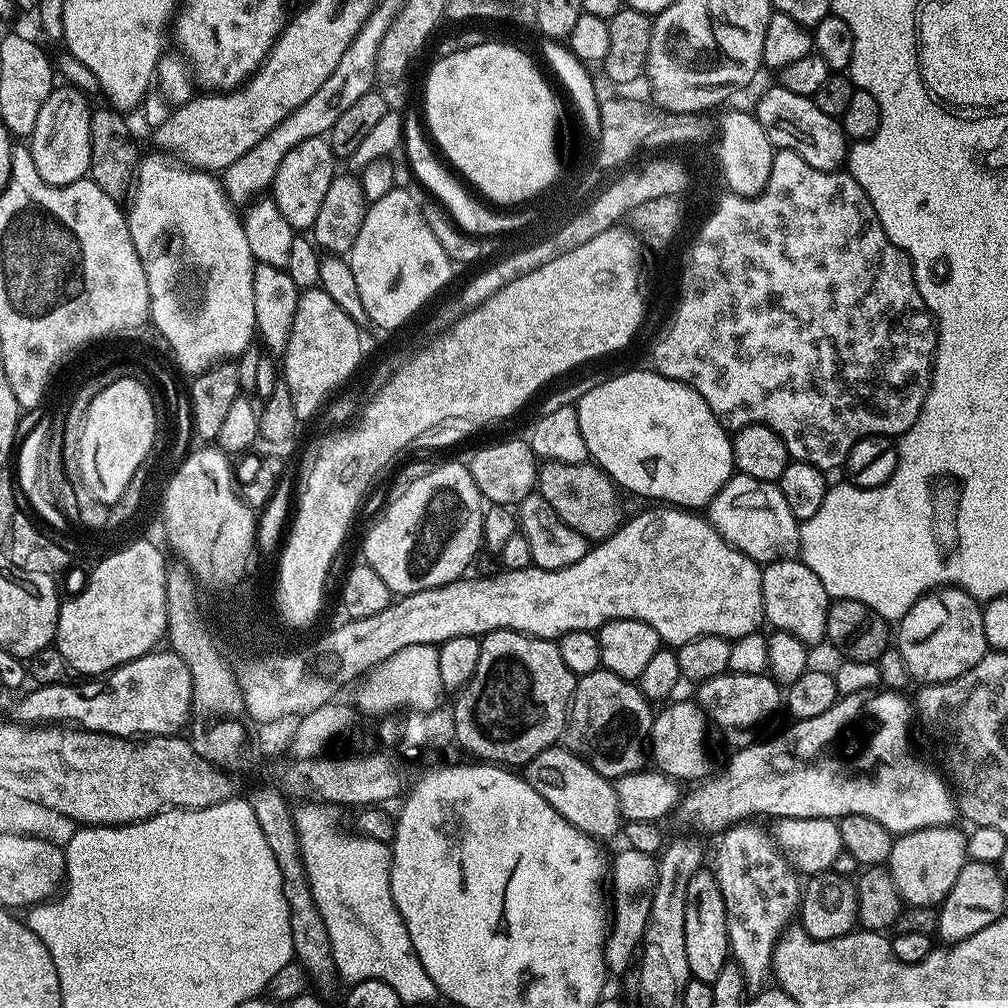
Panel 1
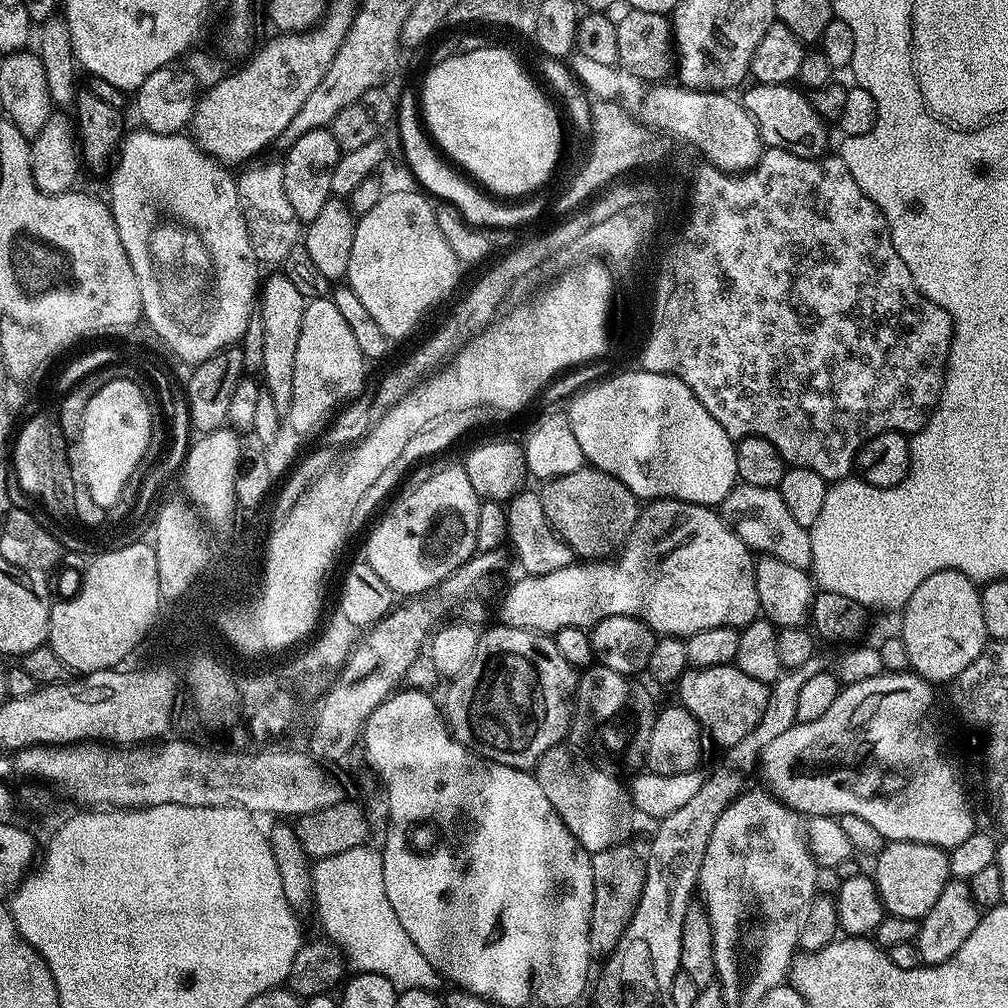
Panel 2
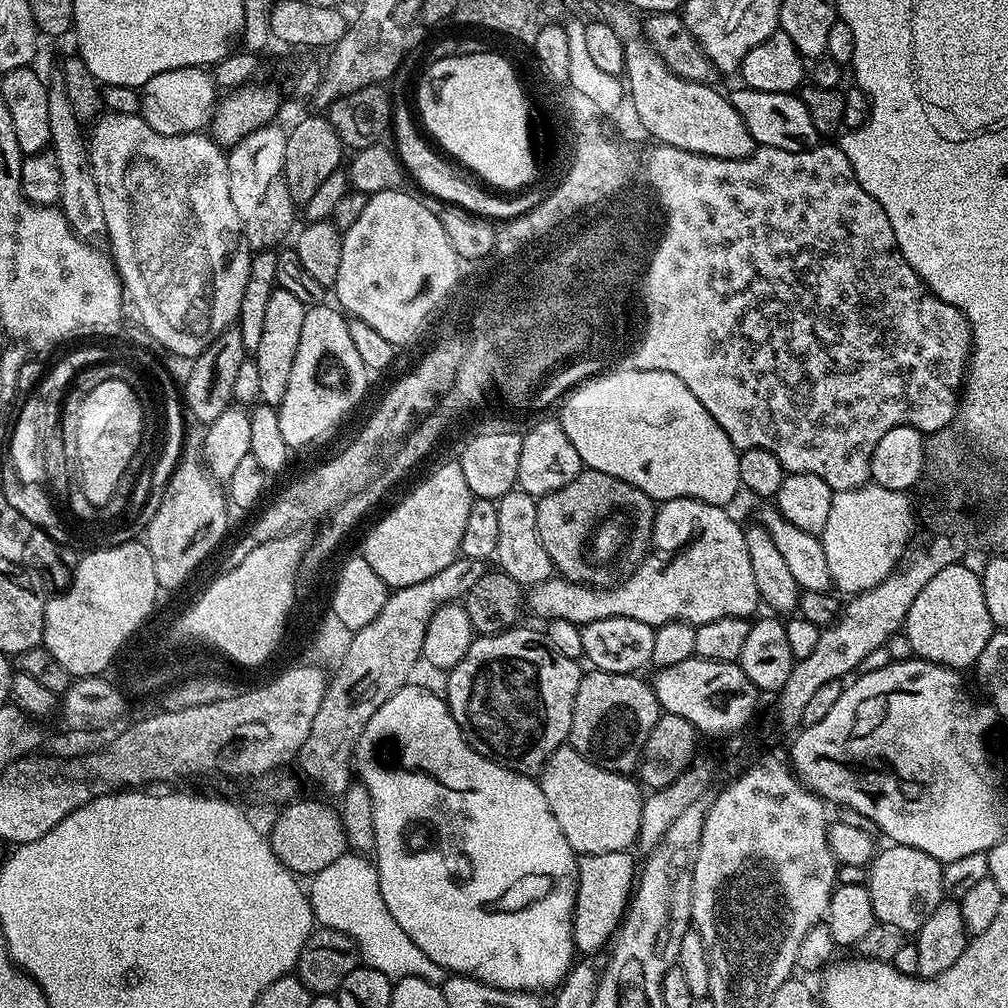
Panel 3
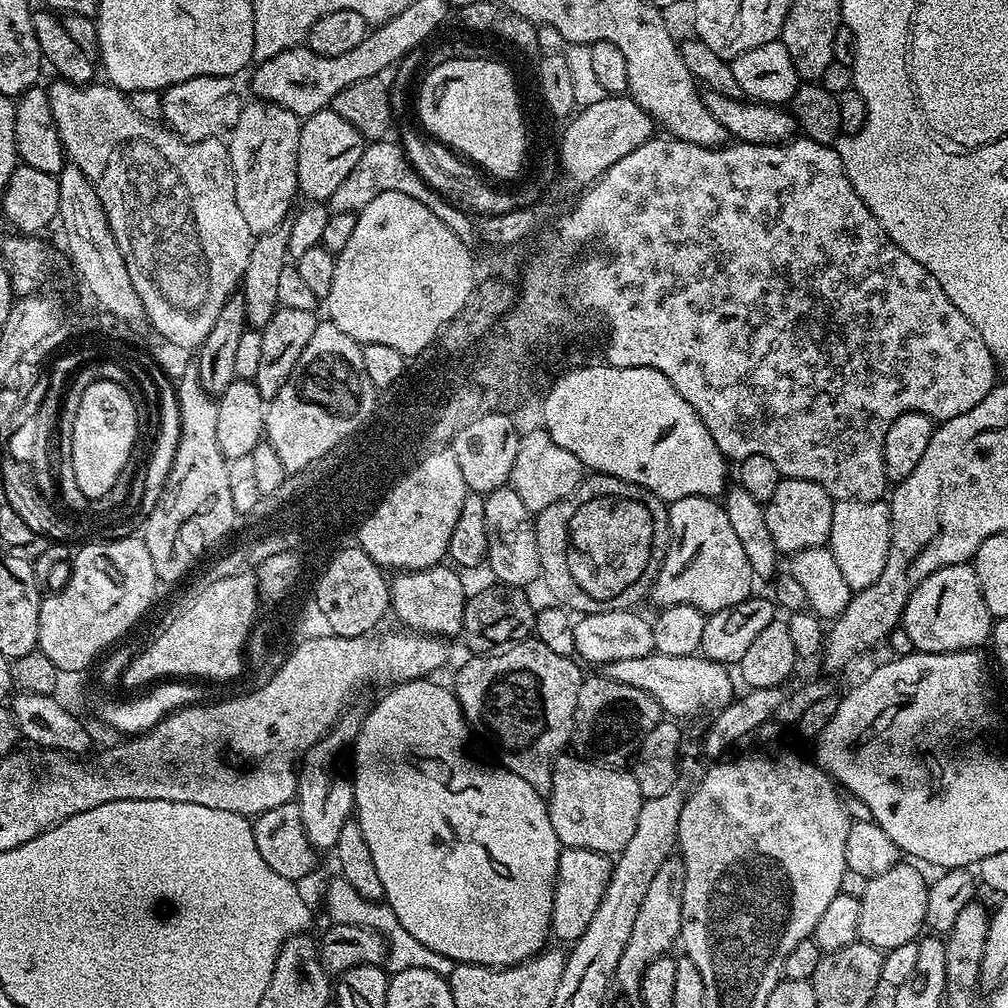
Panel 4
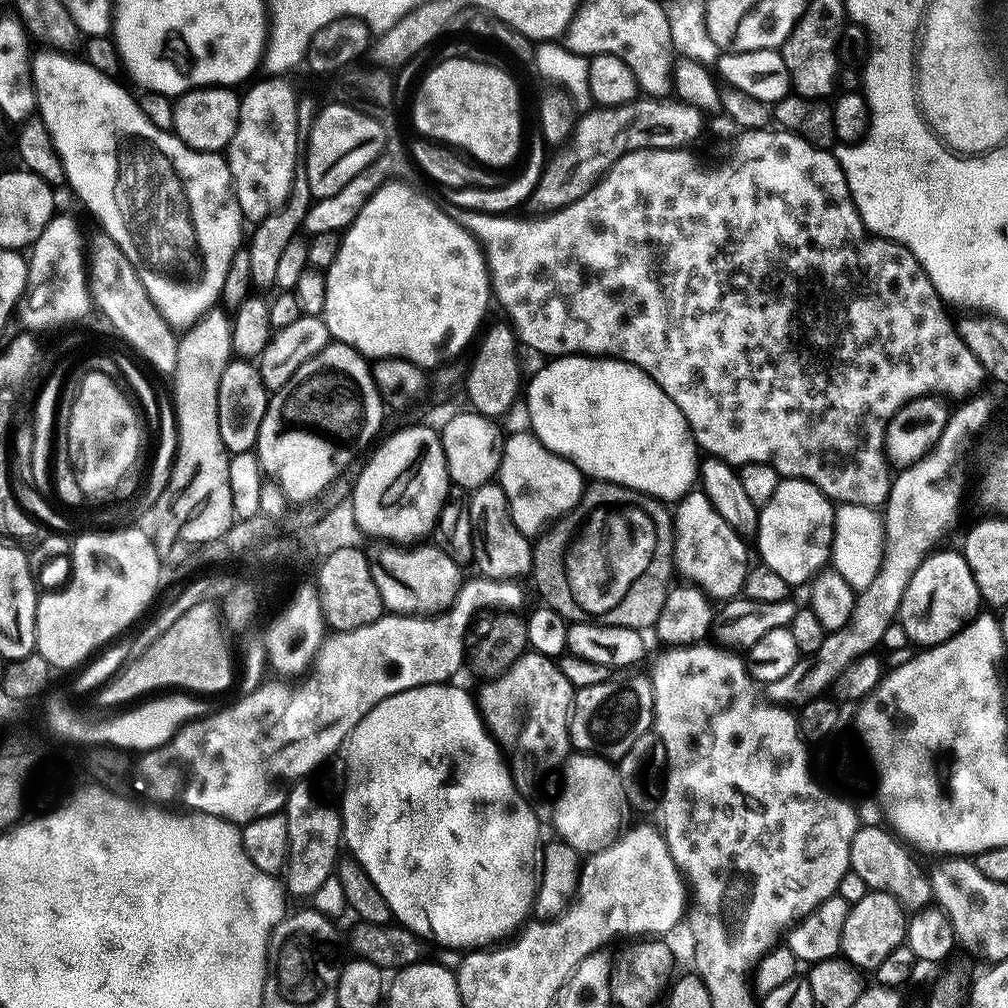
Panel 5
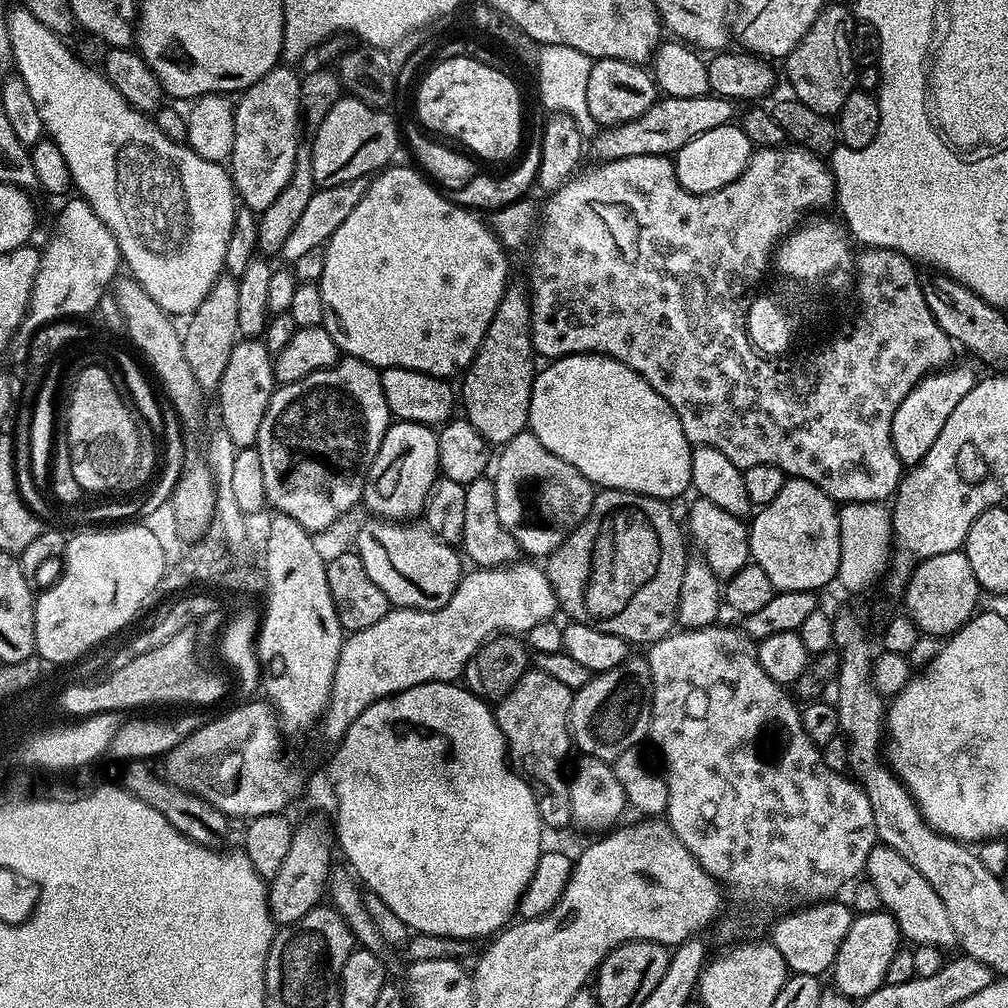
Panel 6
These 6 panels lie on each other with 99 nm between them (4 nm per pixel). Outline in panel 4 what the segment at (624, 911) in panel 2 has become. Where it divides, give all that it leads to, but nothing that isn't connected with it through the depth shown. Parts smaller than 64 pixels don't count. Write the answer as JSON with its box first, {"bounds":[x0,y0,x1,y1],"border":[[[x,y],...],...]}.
{"bounds":[550,847,613,942],"border":[[[561,847],[556,871],[556,889],[552,892],[550,932],[560,940],[575,942],[588,929],[612,881],[613,861],[605,853],[585,848]]]}

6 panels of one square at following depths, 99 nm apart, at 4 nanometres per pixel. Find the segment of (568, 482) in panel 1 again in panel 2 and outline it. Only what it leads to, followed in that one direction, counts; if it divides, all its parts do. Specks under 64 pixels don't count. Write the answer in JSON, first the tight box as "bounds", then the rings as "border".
{"bounds":[540,466,640,558],"border":[[[585,466],[541,485],[540,501],[551,526],[580,558],[608,558],[632,532],[640,513],[640,500],[620,479],[600,468]]]}

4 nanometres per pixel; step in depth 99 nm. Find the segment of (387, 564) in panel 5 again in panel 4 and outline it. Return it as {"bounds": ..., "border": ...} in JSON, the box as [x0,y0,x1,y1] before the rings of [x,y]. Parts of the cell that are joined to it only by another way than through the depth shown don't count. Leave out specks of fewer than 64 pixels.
{"bounds":[390,567,466,638],"border":[[[444,567],[423,568],[420,572],[400,572],[391,577],[390,608],[394,616],[396,612],[397,618],[404,623],[401,625],[437,638],[461,635],[466,591],[460,581],[461,573],[455,567]]]}

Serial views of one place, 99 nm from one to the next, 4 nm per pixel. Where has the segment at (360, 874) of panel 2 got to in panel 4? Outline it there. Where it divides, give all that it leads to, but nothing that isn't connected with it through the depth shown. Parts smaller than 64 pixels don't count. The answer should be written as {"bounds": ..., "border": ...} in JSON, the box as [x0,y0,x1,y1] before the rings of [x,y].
{"bounds":[324,878,454,978],"border":[[[335,878],[335,880],[330,881],[328,893],[324,896],[324,904],[328,907],[329,921],[338,924],[349,924],[350,926],[372,928],[378,935],[384,937],[388,946],[386,968],[389,973],[395,974],[402,970],[421,968],[422,970],[430,970],[434,974],[445,978],[451,974],[454,967],[453,960],[438,954],[434,950],[430,950],[426,946],[422,946],[422,942],[418,942],[418,938],[414,938],[410,934],[410,930],[406,930],[402,926],[402,922],[398,922],[394,910],[388,903],[368,900],[362,897],[357,890],[354,890],[354,886],[350,882],[341,878]]]}

